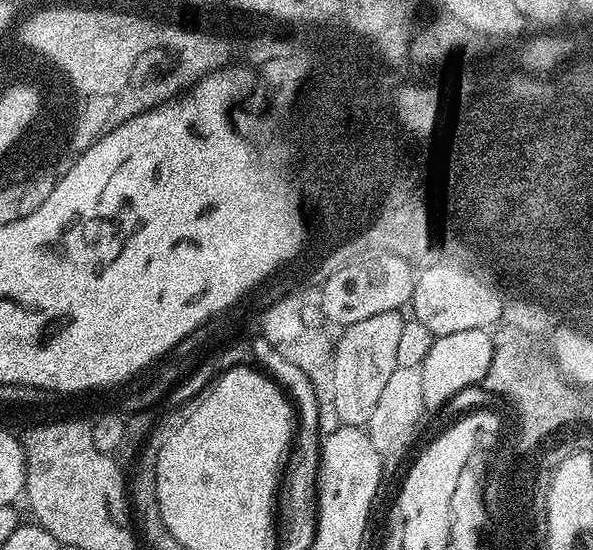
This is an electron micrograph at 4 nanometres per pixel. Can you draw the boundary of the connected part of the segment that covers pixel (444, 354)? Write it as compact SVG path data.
M484 327L479 329L462 329L460 333L447 333L434 338L427 357L421 362L423 373L423 401L426 408L441 407L448 399L456 397L460 391L482 382L491 366L495 339Z

